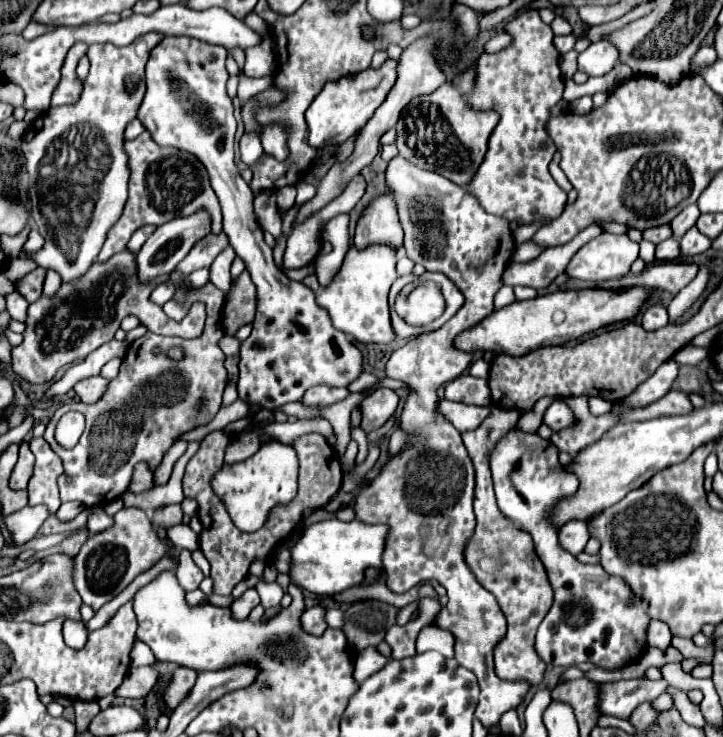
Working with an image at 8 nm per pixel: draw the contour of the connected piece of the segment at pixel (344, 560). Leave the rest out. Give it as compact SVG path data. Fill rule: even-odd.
M325 519L303 529L297 543L291 547L289 577L295 585L317 593L333 595L353 585L359 585L367 567L381 567L383 539L387 537L387 525L367 525L363 521L339 521Z

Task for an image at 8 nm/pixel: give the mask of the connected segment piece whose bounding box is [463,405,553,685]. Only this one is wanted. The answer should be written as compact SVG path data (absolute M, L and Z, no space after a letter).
M493 405L493 413L473 431L463 433L463 443L475 465L475 535L465 547L465 561L475 579L495 595L499 607L507 617L507 635L495 647L495 671L501 679L515 681L527 679L531 685L539 685L543 679L545 663L535 653L535 631L553 603L553 589L549 585L543 563L539 561L533 539L529 533L519 531L511 519L507 519L499 507L493 493L493 479L489 469L489 455L501 435L516 425L521 415L516 409L499 409Z

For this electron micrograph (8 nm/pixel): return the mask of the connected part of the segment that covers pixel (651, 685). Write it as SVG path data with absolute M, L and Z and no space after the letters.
M631 679L631 681L613 681L601 683L599 691L599 713L615 715L629 719L631 713L645 701L659 697L667 687L667 681L649 681L649 679Z

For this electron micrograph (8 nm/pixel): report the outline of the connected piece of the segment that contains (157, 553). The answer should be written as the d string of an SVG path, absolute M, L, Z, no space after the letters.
M123 507L113 515L113 527L89 537L73 557L73 583L83 603L93 611L119 595L139 573L151 569L167 553L167 541L159 539L145 511Z

